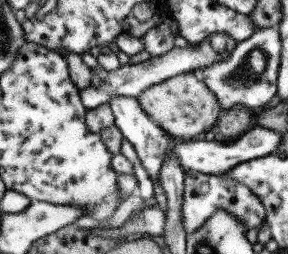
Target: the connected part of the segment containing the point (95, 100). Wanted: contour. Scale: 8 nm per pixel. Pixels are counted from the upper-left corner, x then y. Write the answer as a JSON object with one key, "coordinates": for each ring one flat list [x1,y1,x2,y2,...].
{"coordinates":[[225,32,221,33,225,35,226,52,224,54,223,52,219,52,219,50,215,50,215,48,212,49,211,42,209,38,207,38,200,46,189,44,187,48,174,47,169,53,163,54,162,56,151,57,149,60,137,64,131,63,131,65,121,66,113,71,108,71,107,76,105,76,105,79,99,84,99,87,89,85,89,87,85,89,79,89,79,96,81,96,83,106,85,106,88,111,97,108,97,106,101,106,101,104,108,104,109,98,113,98,113,96,137,97,145,89,173,76,191,73,193,69,197,69,197,67,203,69,205,65,211,65,211,63,215,63,215,61,221,61,221,59,226,58,233,51,234,46,237,44,237,42,234,42,228,36,229,34,225,34]]}

